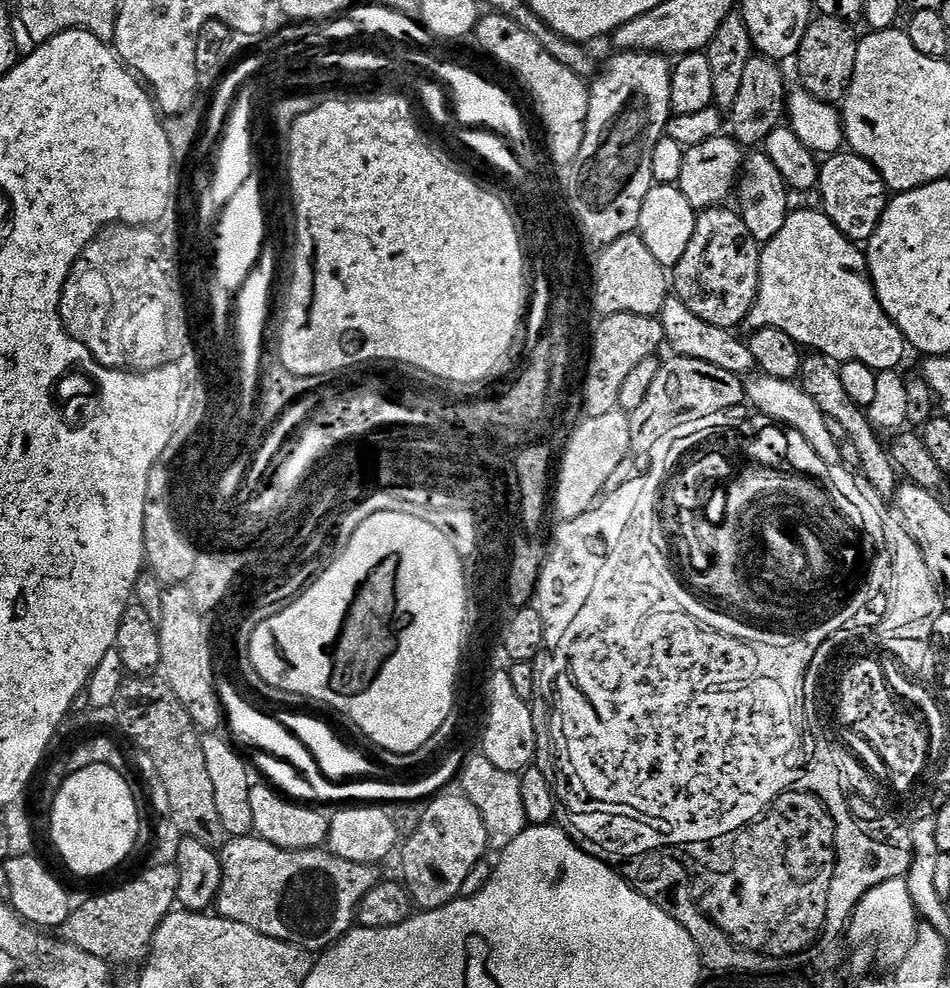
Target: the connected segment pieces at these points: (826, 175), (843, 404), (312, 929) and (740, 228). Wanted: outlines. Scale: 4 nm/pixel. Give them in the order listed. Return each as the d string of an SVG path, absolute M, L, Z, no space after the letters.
M841 150L829 155L820 165L818 193L822 211L842 230L842 234L853 242L867 242L878 230L878 222L888 209L890 190L879 170L857 152Z
M819 354L805 355L801 361L799 379L802 381L804 392L814 400L824 416L837 419L846 429L847 441L850 445L852 444L857 456L860 458L860 464L864 472L863 474L861 470L863 479L869 483L872 489L877 491L880 497L893 497L900 485L898 470L895 464L892 463L887 447L885 444L883 446L878 438L879 433L865 409L857 406L853 399L850 398L850 394L843 389L840 371L833 360L829 356Z
M255 834L229 839L222 849L220 865L224 871L224 877L222 878L220 893L216 895L216 902L214 905L215 911L219 913L219 915L223 916L226 920L242 922L246 926L250 926L258 934L266 934L270 938L278 938L282 942L290 942L291 944L302 946L313 954L331 948L337 940L343 938L347 932L352 931L358 920L362 898L366 898L366 894L370 894L370 890L374 890L374 886L379 884L382 879L381 873L376 873L379 871L371 864L350 862L346 858L338 858L331 850L325 850L324 848L311 848L310 850L298 850L297 852L282 850L278 846L274 846L270 842L260 839L260 837Z
M728 206L703 209L697 215L694 238L690 238L690 246L686 246L686 254L682 254L682 258L670 272L670 284L675 296L686 302L686 306L695 316L702 318L702 322L710 322L714 326L722 326L729 330L743 325L760 289L761 247L762 244L756 241L754 235L746 228L746 222L743 221L739 211L731 212Z

